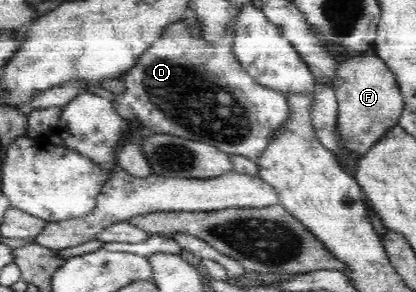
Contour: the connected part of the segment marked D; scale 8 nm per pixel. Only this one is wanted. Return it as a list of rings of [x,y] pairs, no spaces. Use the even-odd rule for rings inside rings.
[[[184,20],[170,23],[140,56],[138,64],[125,73],[122,80],[124,90],[116,96],[115,111],[125,120],[137,118],[144,126],[143,134],[146,137],[162,134],[181,136],[186,140],[209,144],[229,155],[256,159],[266,148],[271,134],[289,115],[287,100],[283,92],[258,84],[238,62],[233,49],[235,20],[226,24],[221,32],[217,39],[206,41]]]

